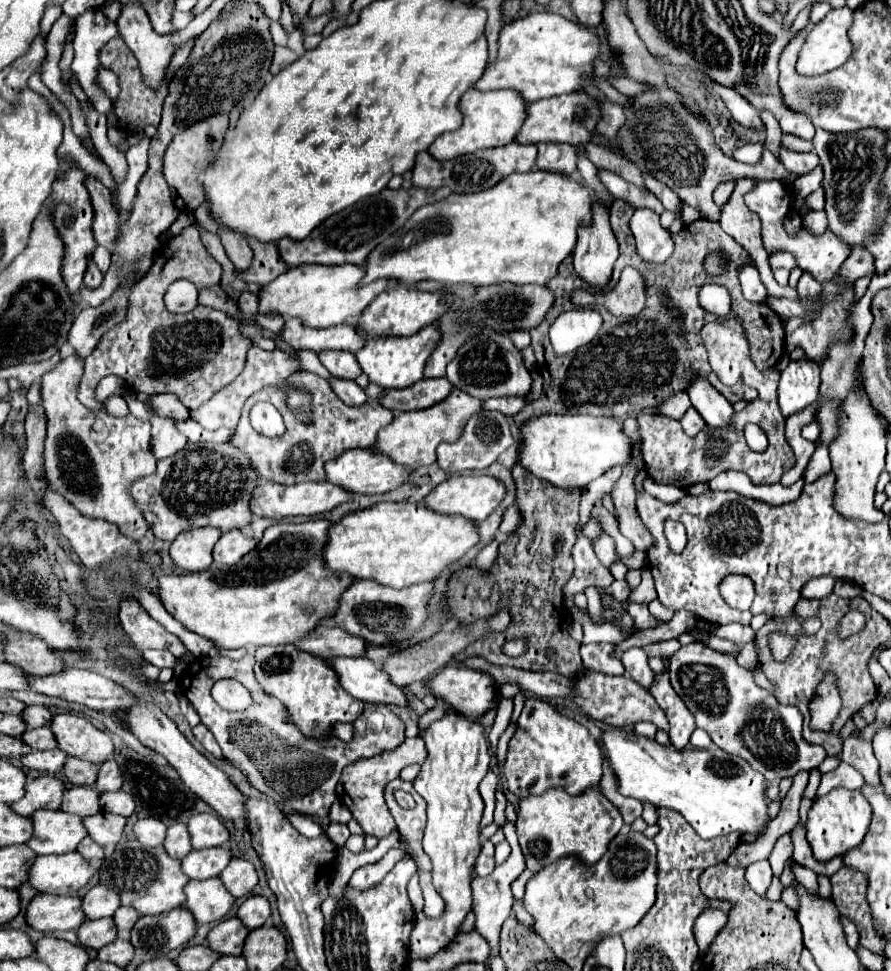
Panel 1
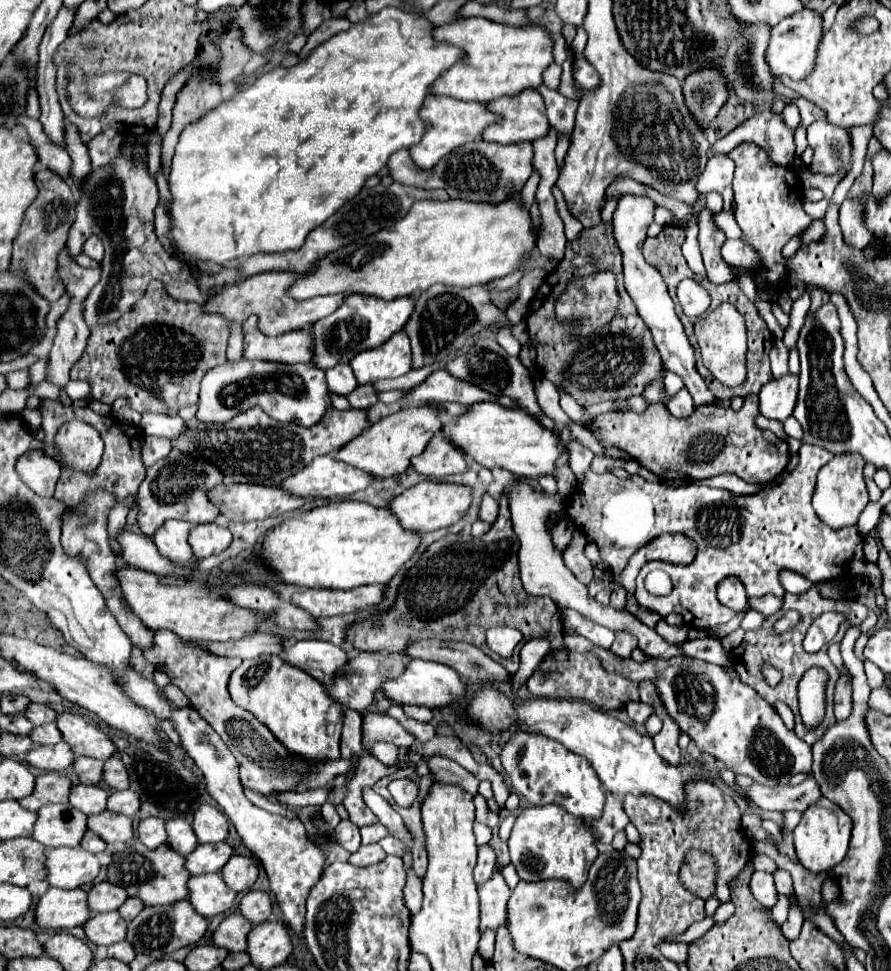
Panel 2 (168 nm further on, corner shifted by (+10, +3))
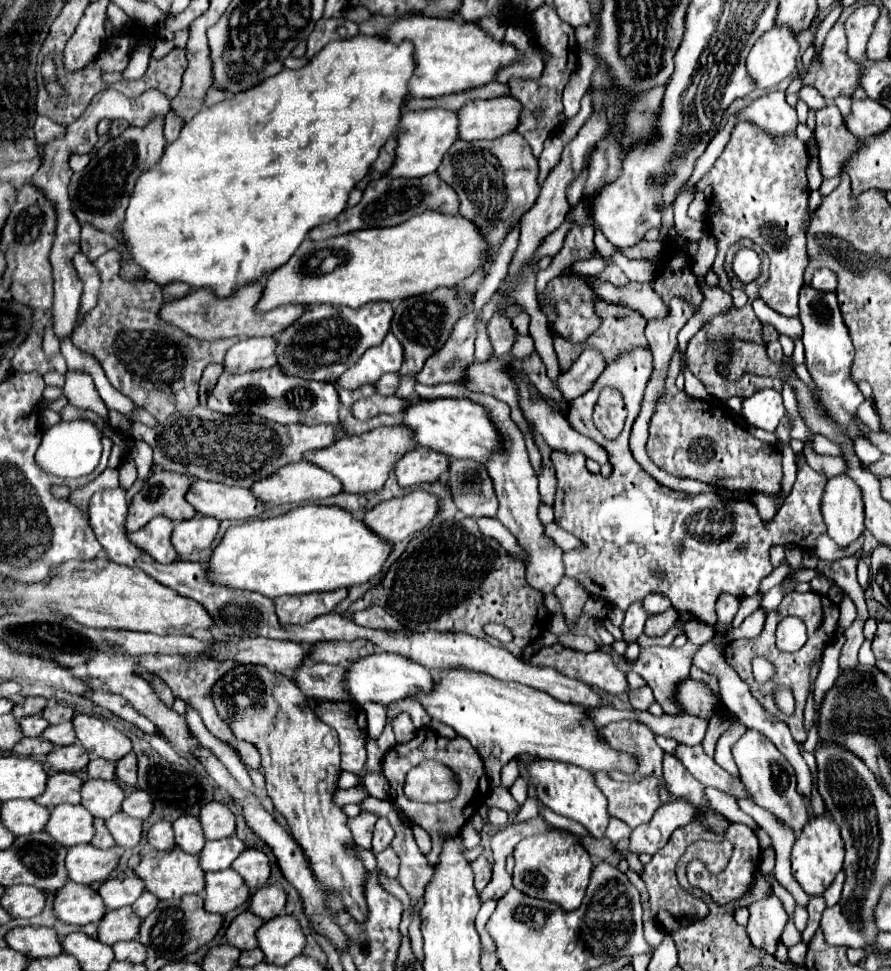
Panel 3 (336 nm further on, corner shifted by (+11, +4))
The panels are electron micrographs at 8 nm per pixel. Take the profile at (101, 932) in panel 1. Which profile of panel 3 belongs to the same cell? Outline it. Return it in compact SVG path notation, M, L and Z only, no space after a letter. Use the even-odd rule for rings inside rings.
M118 908L106 912L106 916L98 924L98 940L112 946L122 940L134 940L138 936L140 918L132 912L132 908Z

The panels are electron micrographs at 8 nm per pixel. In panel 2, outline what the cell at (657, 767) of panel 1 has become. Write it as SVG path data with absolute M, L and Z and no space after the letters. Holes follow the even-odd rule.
M485 685L477 691L469 707L469 717L479 721L489 731L503 731L511 725L517 725L521 729L555 739L563 743L569 751L587 757L597 771L601 783L613 795L653 795L673 805L673 809L679 813L685 813L685 785L689 781L715 781L715 775L709 773L699 761L665 765L665 761L657 757L653 739L649 735L639 733L633 725L613 717L611 713L593 709L589 703L583 701L533 699L523 701L519 707L515 707L513 701L499 693L495 687Z

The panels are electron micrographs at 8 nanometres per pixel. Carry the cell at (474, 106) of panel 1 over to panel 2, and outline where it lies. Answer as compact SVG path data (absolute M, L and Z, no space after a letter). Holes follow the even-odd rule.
M429 95L421 109L421 119L429 125L429 131L423 135L423 139L417 145L413 145L409 149L409 153L421 169L431 169L433 165L437 165L437 161L441 157L451 153L453 149L457 149L469 141L481 139L481 133L485 131L485 127L493 125L493 121L499 121L501 117L497 117L497 113L491 113L489 109L485 109L485 105L481 105L481 103L461 101L461 99L453 99L447 95Z

